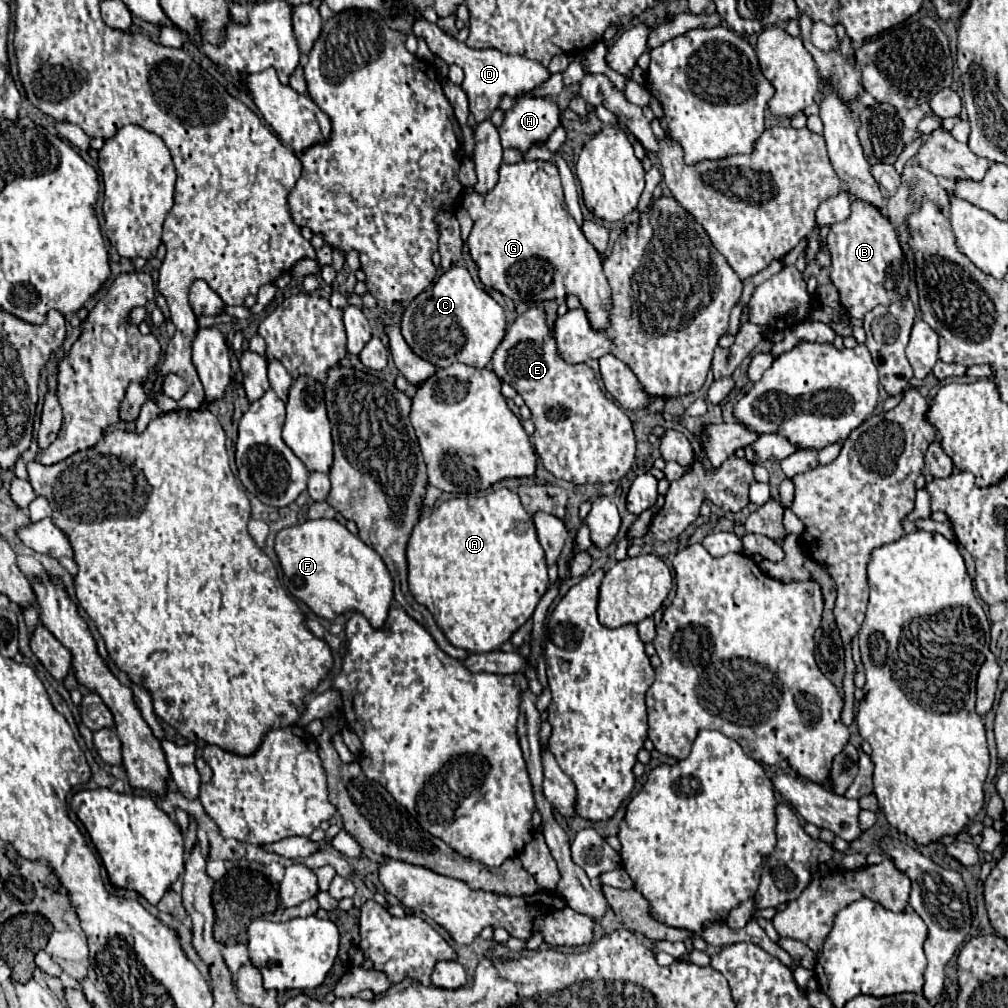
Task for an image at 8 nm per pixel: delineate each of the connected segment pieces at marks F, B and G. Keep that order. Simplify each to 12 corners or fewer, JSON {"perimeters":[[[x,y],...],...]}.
{"perimeters":[[[336,519],[282,529],[290,595],[382,629],[394,581]],[[852,199],[828,233],[832,283],[862,319],[906,295],[896,231]],[[552,161],[472,193],[480,281],[514,301],[576,295],[608,325],[602,257]]]}

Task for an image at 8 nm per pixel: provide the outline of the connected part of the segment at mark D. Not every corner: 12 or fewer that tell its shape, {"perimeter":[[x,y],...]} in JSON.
{"perimeter":[[416,19],[414,35],[462,67],[476,123],[552,75],[526,57],[468,49]]}

